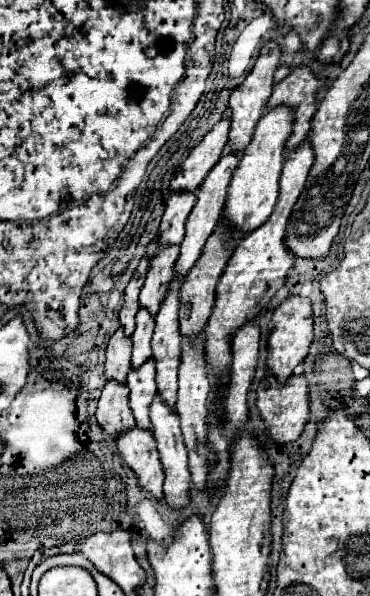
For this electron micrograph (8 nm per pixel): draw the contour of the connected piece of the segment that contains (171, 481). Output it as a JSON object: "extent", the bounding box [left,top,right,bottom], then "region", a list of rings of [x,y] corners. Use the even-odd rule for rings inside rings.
{"extent":[149,393,191,507],"region":[[[157,393],[151,407],[149,407],[149,417],[153,423],[153,431],[155,431],[155,439],[157,439],[157,447],[161,453],[161,463],[163,463],[163,471],[165,471],[165,497],[167,503],[171,507],[185,507],[189,503],[189,483],[191,483],[191,475],[187,469],[187,449],[183,443],[183,435],[181,435],[181,427],[179,427],[179,417],[175,413],[175,409],[171,409],[167,403],[163,403],[161,395]]]}

